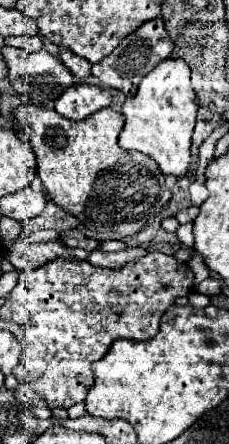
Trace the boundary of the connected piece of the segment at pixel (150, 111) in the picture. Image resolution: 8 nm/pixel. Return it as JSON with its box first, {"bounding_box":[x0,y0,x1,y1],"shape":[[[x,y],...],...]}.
{"bounding_box":[119,58,199,176],"shape":[[[167,58],[159,62],[159,66],[141,80],[137,94],[125,100],[121,110],[125,116],[125,126],[119,134],[119,146],[123,150],[147,154],[159,164],[163,174],[185,176],[191,162],[189,146],[199,106],[189,74],[191,70],[183,60]]]}

